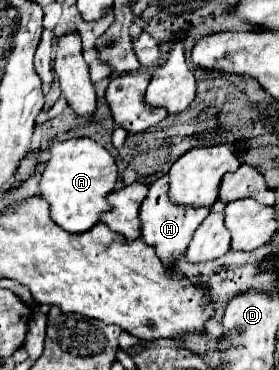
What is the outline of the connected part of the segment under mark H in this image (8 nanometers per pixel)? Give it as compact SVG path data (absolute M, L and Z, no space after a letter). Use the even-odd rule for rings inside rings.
M163 175L155 183L149 185L149 195L145 197L141 205L141 239L147 239L149 245L157 249L157 255L161 261L165 261L167 267L173 267L173 263L185 253L195 229L201 225L201 221L209 215L209 207L193 207L193 205L179 205L171 203L167 199L169 191L169 177Z

